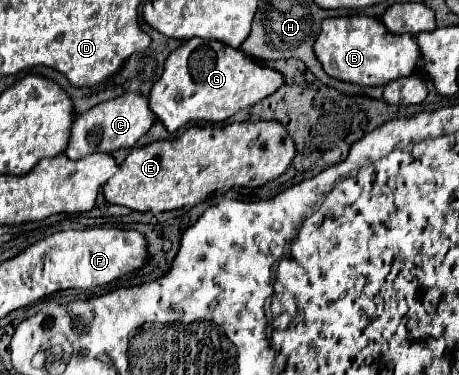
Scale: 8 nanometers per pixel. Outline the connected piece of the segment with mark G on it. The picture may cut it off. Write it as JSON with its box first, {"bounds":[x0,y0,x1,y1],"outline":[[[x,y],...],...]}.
{"bounds":[150,38,284,132],"outline":[[[192,38],[168,56],[160,82],[152,88],[150,110],[174,132],[188,122],[224,122],[240,110],[272,96],[284,84],[284,76],[260,64],[242,50],[234,50],[224,42]]]}

